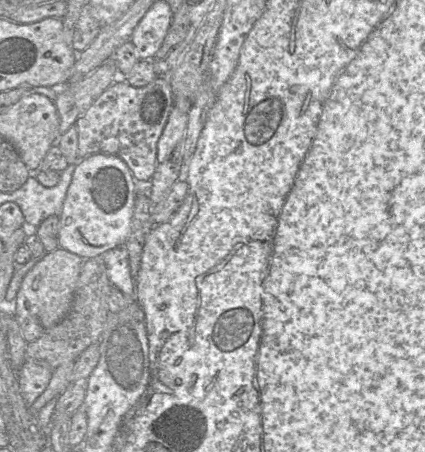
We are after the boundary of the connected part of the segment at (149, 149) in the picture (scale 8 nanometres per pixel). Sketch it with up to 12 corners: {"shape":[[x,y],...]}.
{"shape":[[119,77],[75,123],[78,160],[125,162],[139,185],[156,169],[172,109],[167,77]]}

